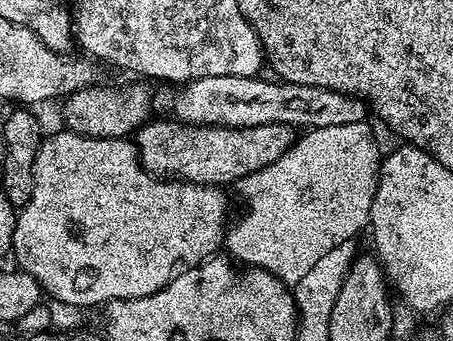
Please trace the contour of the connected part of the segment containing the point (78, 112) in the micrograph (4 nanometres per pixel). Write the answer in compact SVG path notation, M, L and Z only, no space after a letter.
M94 83L83 87L79 91L70 93L64 98L61 113L65 116L64 128L71 133L87 135L88 137L124 137L136 134L137 130L150 120L153 109L153 97L149 94L149 89L145 85L121 85L116 89L113 85L100 85Z

